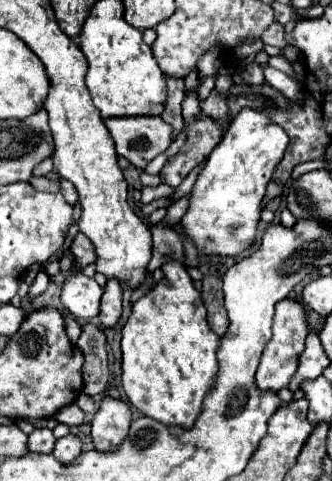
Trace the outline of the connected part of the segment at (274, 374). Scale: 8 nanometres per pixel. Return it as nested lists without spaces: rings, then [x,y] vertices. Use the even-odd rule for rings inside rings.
[[[284,298],[282,302],[278,302],[274,322],[272,322],[272,338],[268,340],[268,344],[262,352],[262,360],[260,360],[260,366],[256,372],[256,382],[258,382],[260,390],[278,392],[280,388],[288,386],[290,378],[294,376],[294,372],[298,368],[298,358],[304,350],[304,340],[306,340],[308,332],[310,332],[310,328],[308,328],[304,306],[290,298]]]

